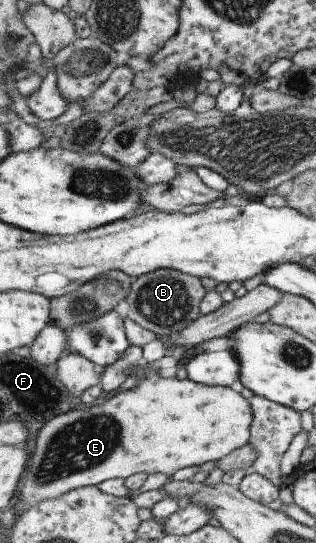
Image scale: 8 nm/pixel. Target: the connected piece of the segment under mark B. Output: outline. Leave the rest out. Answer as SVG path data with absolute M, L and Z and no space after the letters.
M161 268L133 279L132 287L125 295L128 303L127 315L157 334L159 339L167 341L171 335L180 334L203 315L200 305L206 295L207 289L200 277L181 270Z

